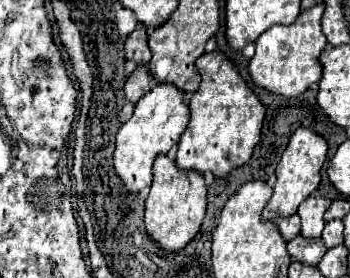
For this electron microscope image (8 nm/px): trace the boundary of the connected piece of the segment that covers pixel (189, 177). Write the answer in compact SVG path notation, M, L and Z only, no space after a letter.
M159 155L153 165L153 183L145 201L145 227L153 241L163 249L183 249L199 231L205 217L207 185L199 171L183 171L169 155Z

